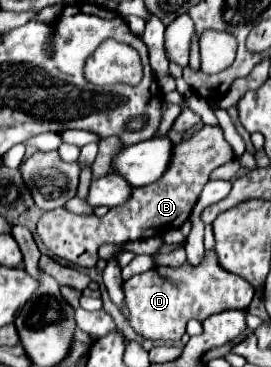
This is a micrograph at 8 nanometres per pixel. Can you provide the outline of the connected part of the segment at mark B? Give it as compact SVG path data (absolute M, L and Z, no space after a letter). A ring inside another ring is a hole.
M205 125L199 133L173 143L171 147L171 161L165 173L145 187L135 187L129 201L117 207L111 207L109 213L101 219L93 215L75 215L67 209L53 209L45 211L37 223L37 235L45 243L45 247L57 255L79 267L95 267L99 261L97 249L103 243L127 243L137 239L149 239L155 235L165 235L167 231L179 229L191 215L195 201L203 185L209 181L209 175L219 165L233 159L233 149L225 141L221 127Z

